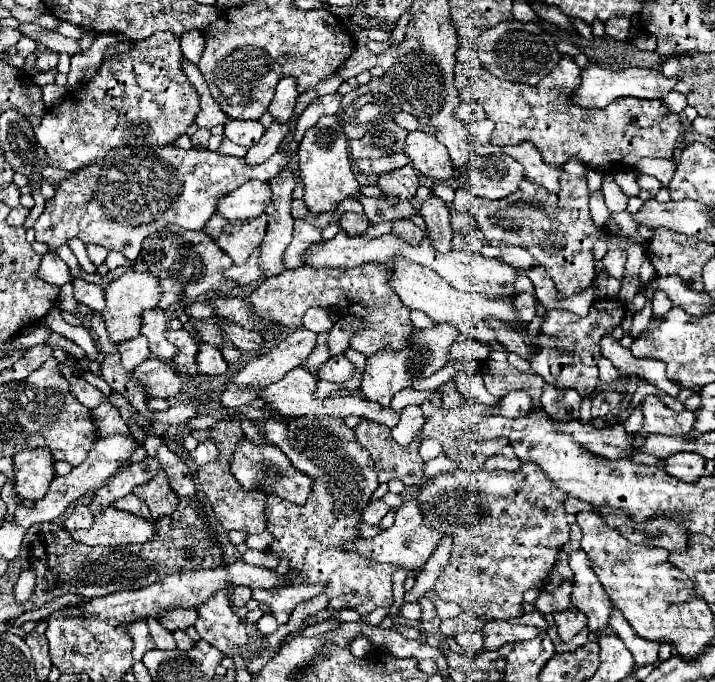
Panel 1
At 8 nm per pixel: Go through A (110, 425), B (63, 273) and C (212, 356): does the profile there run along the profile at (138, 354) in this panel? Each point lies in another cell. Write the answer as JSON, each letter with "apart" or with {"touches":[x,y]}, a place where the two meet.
{"A":"apart","B":"apart","C":"apart"}

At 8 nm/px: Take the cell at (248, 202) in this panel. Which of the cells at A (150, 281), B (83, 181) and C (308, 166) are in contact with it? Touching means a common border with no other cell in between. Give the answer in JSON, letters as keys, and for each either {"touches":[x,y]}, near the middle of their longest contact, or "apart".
{"A":"apart","B":{"touches":[235,188]},"C":"apart"}

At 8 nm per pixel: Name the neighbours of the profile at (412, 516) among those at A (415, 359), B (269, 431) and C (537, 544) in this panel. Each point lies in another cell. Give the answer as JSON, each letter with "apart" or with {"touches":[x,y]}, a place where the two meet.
{"A":"apart","B":{"touches":[367,556]},"C":{"touches":[424,515]}}

